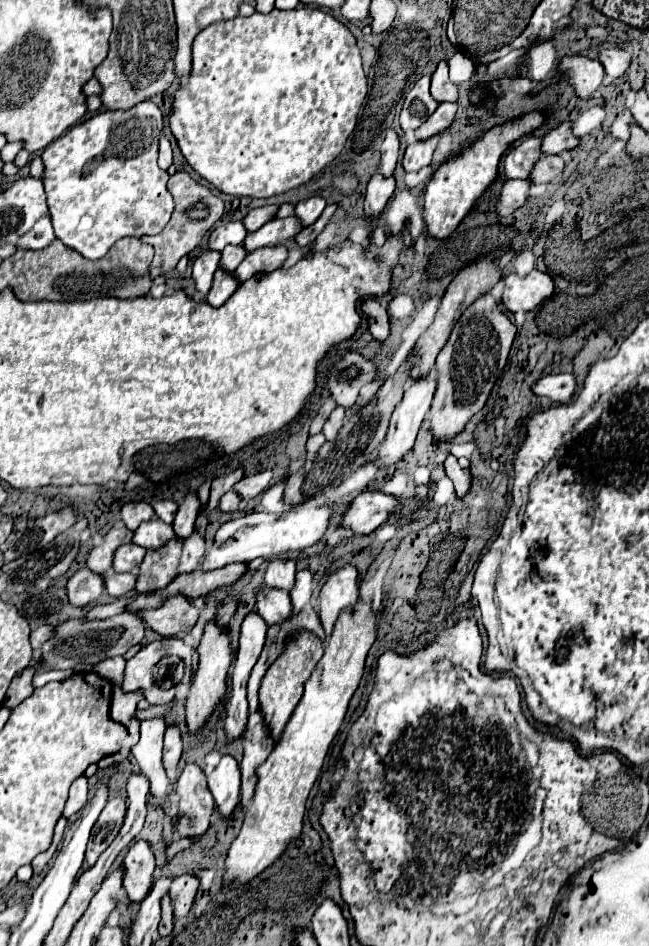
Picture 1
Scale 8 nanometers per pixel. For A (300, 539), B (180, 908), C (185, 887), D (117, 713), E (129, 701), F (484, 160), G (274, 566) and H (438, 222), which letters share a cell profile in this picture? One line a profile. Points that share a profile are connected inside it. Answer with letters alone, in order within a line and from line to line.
A
B C
D E
F H
G

